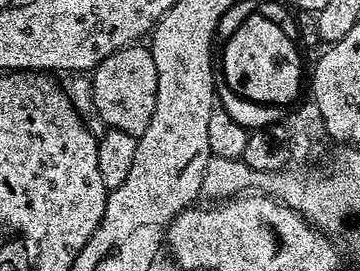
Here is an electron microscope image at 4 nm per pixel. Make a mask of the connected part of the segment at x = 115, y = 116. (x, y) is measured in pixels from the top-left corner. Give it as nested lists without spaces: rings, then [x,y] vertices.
[[[130,45],[120,47],[111,57],[107,57],[99,66],[94,67],[91,72],[93,84],[93,111],[106,124],[106,128],[131,133],[139,136],[147,125],[151,125],[151,113],[155,113],[155,97],[157,96],[157,74],[155,73],[155,61],[153,52],[145,45]]]

